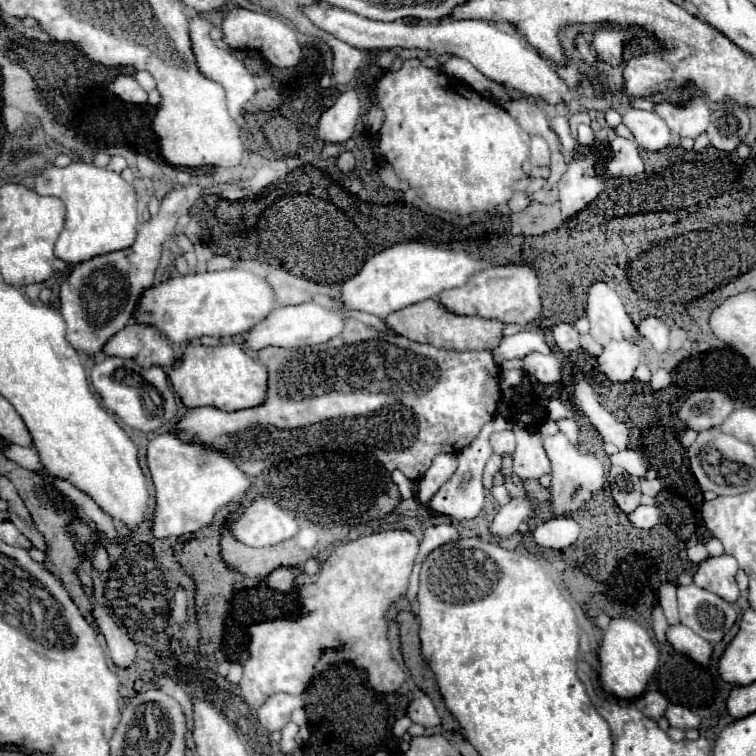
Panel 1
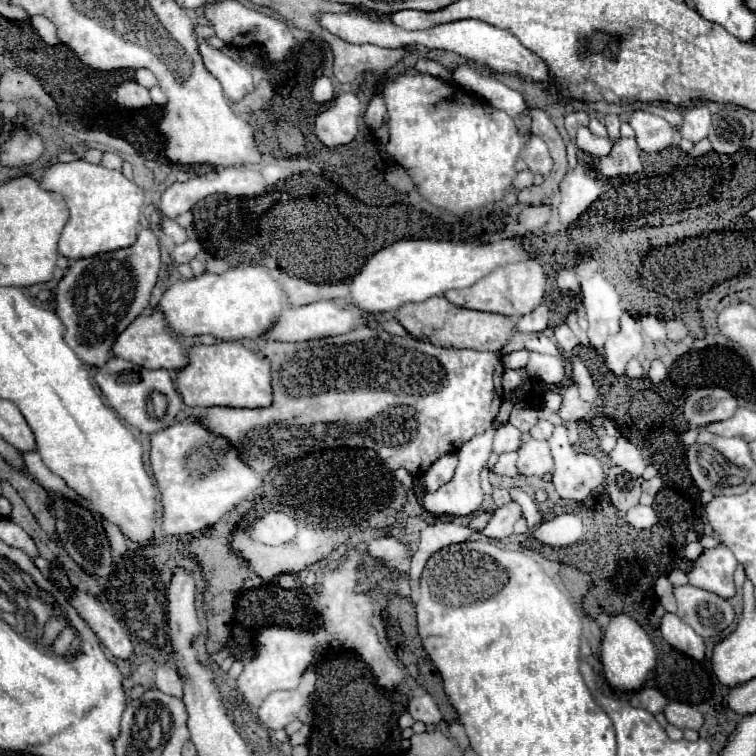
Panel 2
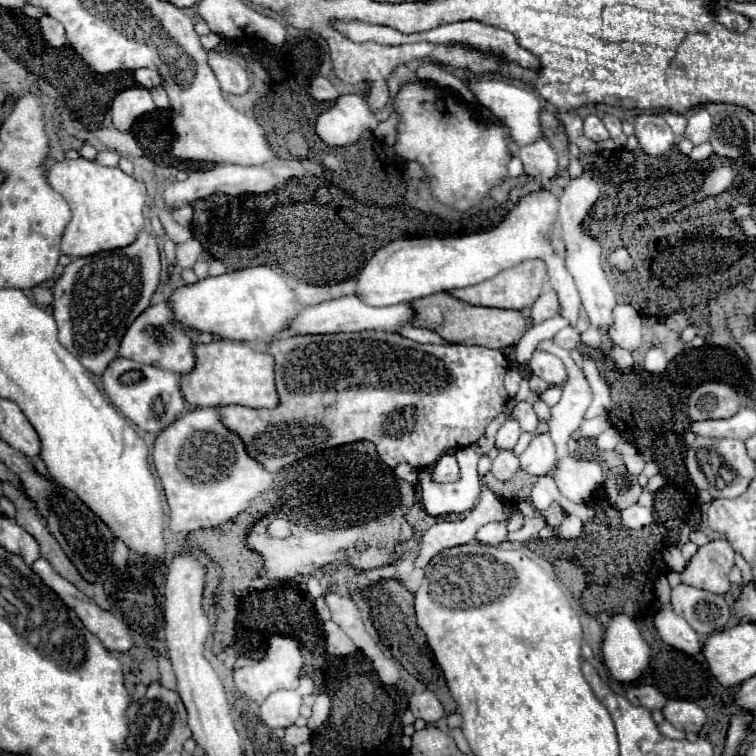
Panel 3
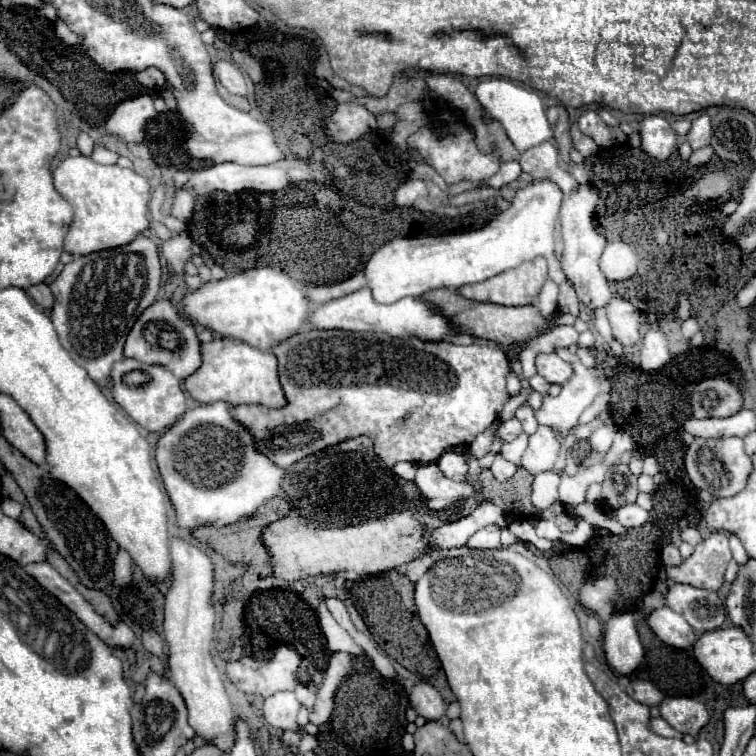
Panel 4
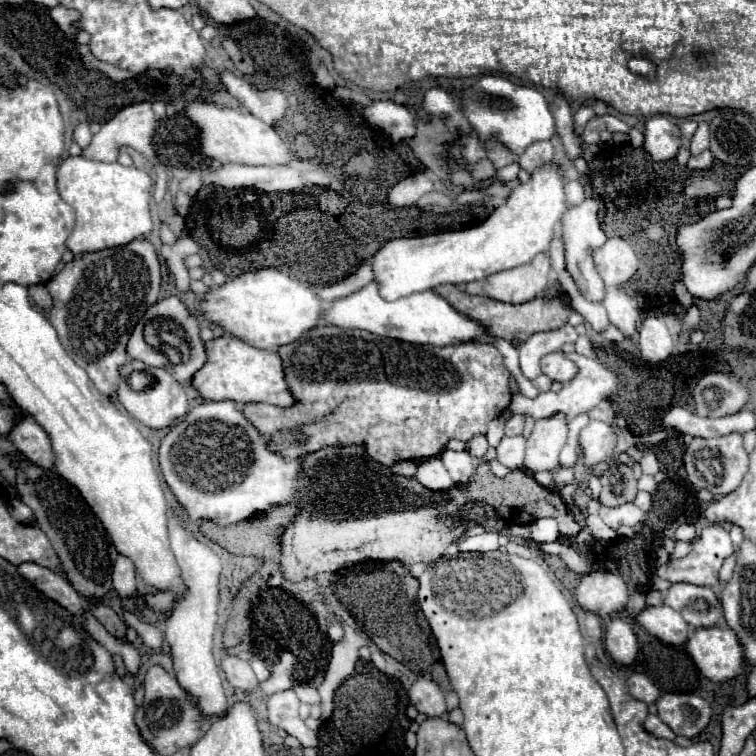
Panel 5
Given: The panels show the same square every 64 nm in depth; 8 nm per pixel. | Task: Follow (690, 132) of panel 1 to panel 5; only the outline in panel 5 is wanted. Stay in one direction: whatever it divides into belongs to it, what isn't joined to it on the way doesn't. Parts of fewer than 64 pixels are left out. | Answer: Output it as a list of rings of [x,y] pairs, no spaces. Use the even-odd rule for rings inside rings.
[[[700,122],[698,132],[690,140],[690,152],[692,152],[692,156],[700,156],[706,148],[708,148],[708,124]]]

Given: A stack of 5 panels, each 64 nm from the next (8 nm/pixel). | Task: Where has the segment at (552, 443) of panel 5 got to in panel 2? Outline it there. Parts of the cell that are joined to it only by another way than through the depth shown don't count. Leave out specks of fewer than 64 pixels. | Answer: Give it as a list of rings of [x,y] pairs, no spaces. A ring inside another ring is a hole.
[[[524,434],[524,444],[518,450],[518,472],[526,476],[544,476],[554,468],[550,446],[546,440],[534,440]]]

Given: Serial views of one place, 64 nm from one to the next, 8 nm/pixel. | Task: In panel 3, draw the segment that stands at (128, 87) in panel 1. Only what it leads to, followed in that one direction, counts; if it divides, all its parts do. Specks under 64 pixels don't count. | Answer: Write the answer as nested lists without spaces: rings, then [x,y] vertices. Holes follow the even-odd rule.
[[[130,88],[120,92],[112,104],[112,124],[116,130],[132,130],[134,120],[154,110],[152,96],[146,88]]]

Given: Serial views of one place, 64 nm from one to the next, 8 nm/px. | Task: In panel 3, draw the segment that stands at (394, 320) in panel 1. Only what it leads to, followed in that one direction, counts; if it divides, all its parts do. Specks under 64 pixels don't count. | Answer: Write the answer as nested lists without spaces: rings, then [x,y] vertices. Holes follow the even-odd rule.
[[[436,292],[412,302],[416,308],[416,328],[436,330],[448,342],[458,344],[480,344],[486,348],[508,348],[520,342],[524,332],[532,328],[532,318],[526,310],[502,310],[502,308],[488,308],[488,306],[472,306],[464,300],[454,298],[448,292]]]

